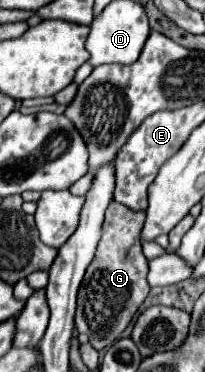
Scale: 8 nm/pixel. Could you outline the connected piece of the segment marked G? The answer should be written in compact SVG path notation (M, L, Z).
M108 205L104 219L104 233L96 249L96 257L84 275L84 281L78 291L78 309L76 309L76 331L88 337L88 343L102 351L114 341L120 339L122 331L132 321L138 307L144 303L150 287L146 283L148 261L140 247L140 233L144 227L144 213L132 213L124 205Z

